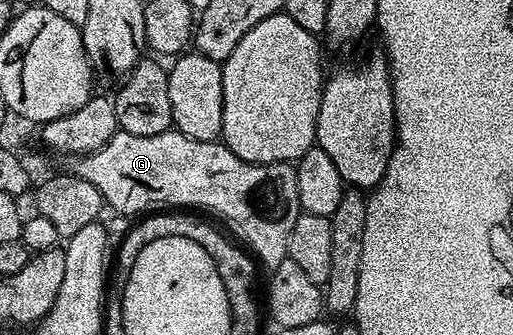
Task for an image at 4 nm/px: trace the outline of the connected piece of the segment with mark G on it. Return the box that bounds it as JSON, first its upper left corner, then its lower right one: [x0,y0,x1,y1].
[72,131,302,271]

